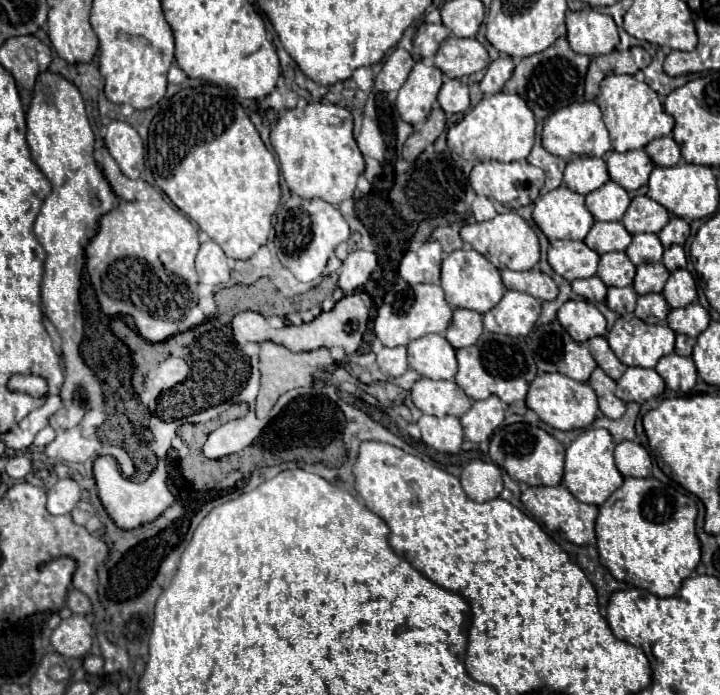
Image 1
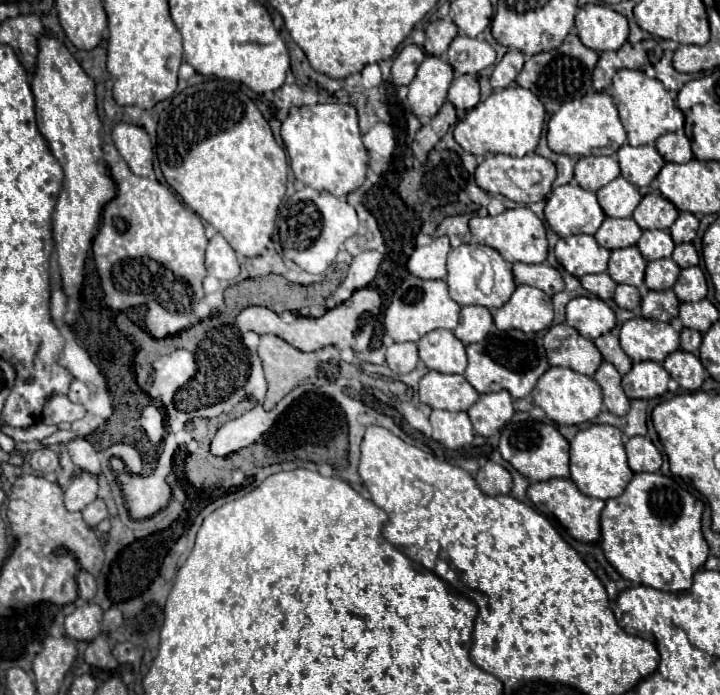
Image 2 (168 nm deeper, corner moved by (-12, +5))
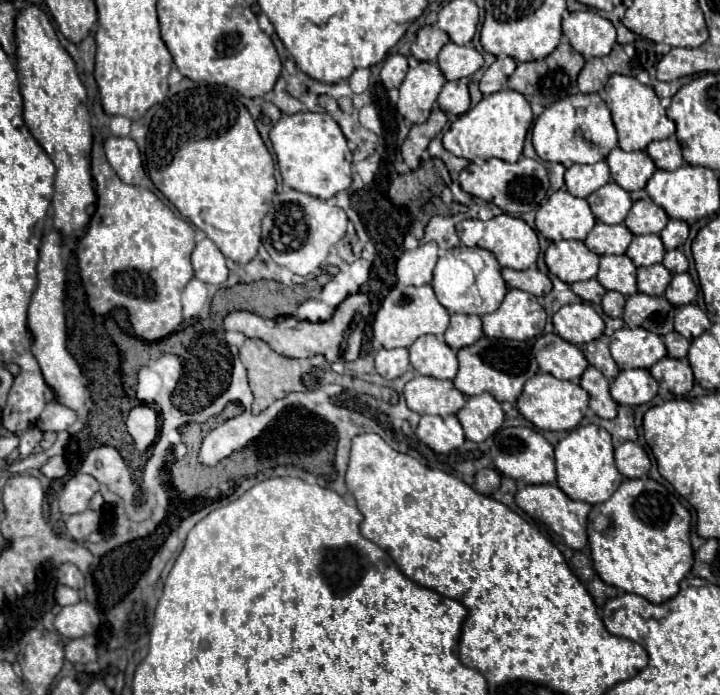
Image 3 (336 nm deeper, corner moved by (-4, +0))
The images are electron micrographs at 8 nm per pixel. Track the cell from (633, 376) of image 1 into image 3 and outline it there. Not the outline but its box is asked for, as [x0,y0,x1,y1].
[610,368,658,406]

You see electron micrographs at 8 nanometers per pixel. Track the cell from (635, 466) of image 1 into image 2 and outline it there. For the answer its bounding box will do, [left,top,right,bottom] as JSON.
[626,437,662,473]

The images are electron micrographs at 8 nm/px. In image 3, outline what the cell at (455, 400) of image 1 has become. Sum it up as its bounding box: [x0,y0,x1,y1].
[404,376,466,416]

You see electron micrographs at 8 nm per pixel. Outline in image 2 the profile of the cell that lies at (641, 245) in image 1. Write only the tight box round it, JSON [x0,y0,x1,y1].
[636,229,674,261]

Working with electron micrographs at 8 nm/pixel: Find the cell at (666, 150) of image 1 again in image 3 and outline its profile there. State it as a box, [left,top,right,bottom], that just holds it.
[648,136,684,170]

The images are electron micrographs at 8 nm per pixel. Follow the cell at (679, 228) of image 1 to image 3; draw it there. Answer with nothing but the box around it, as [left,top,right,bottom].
[660,218,688,250]

